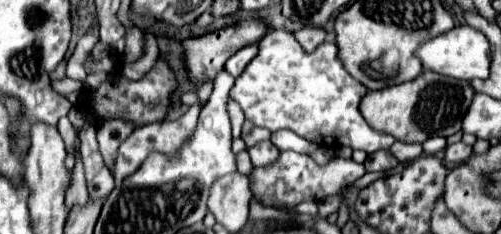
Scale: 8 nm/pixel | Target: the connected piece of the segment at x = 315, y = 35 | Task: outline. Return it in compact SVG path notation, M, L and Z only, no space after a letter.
M301 28L299 32L295 32L295 38L307 52L313 52L325 40L325 30L323 28Z

